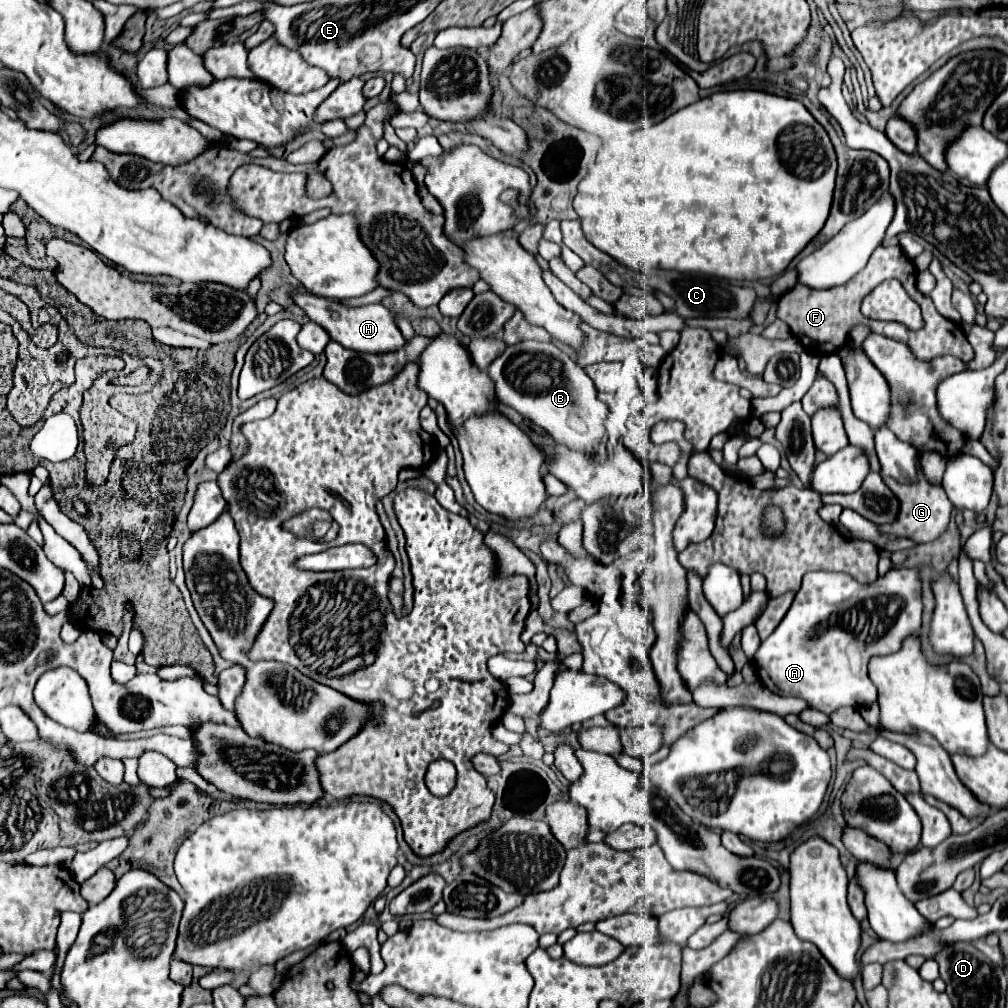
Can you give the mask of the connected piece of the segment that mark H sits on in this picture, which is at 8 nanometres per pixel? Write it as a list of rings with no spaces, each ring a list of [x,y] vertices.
[[[294,295],[296,305],[300,305],[306,315],[318,323],[320,327],[326,329],[326,333],[340,343],[342,347],[350,349],[350,351],[364,351],[364,353],[394,353],[396,349],[402,349],[406,345],[406,339],[402,337],[396,319],[392,315],[390,309],[386,309],[384,305],[362,305],[362,307],[342,307],[336,301],[330,299],[322,299],[322,297],[314,297],[314,295]]]

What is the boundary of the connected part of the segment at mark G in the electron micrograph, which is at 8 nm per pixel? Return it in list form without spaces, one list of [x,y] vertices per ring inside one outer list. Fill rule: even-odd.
[[[922,473],[916,485],[900,485],[890,479],[884,481],[896,493],[896,497],[900,497],[900,521],[896,521],[896,525],[880,525],[880,529],[888,529],[888,533],[896,533],[898,537],[912,539],[914,543],[932,543],[946,531],[952,515],[952,503],[948,501],[942,487],[930,485]]]

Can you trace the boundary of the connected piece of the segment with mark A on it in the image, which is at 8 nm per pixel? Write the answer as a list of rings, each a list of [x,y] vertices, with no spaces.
[[[890,569],[874,583],[862,585],[850,573],[842,571],[810,571],[802,579],[802,587],[796,599],[774,629],[774,633],[762,641],[752,661],[762,675],[762,683],[778,695],[792,695],[804,699],[812,709],[834,713],[840,707],[860,709],[866,703],[874,703],[878,697],[876,685],[868,677],[868,661],[874,655],[896,653],[902,641],[920,631],[922,601],[920,601],[920,579],[916,569]]]

